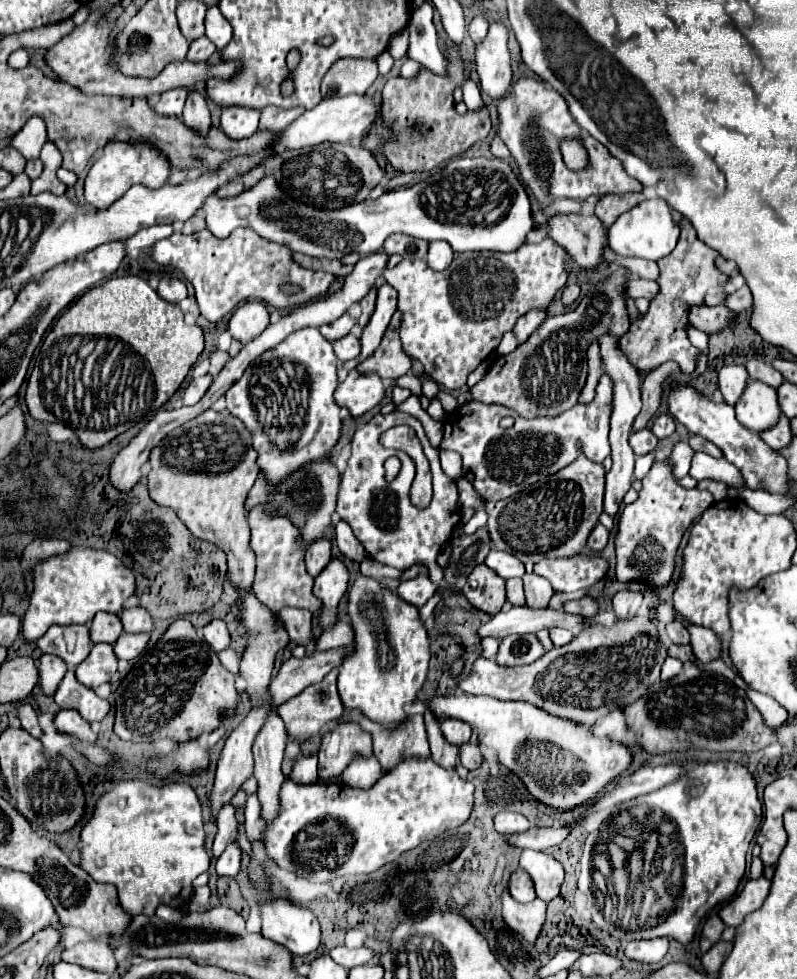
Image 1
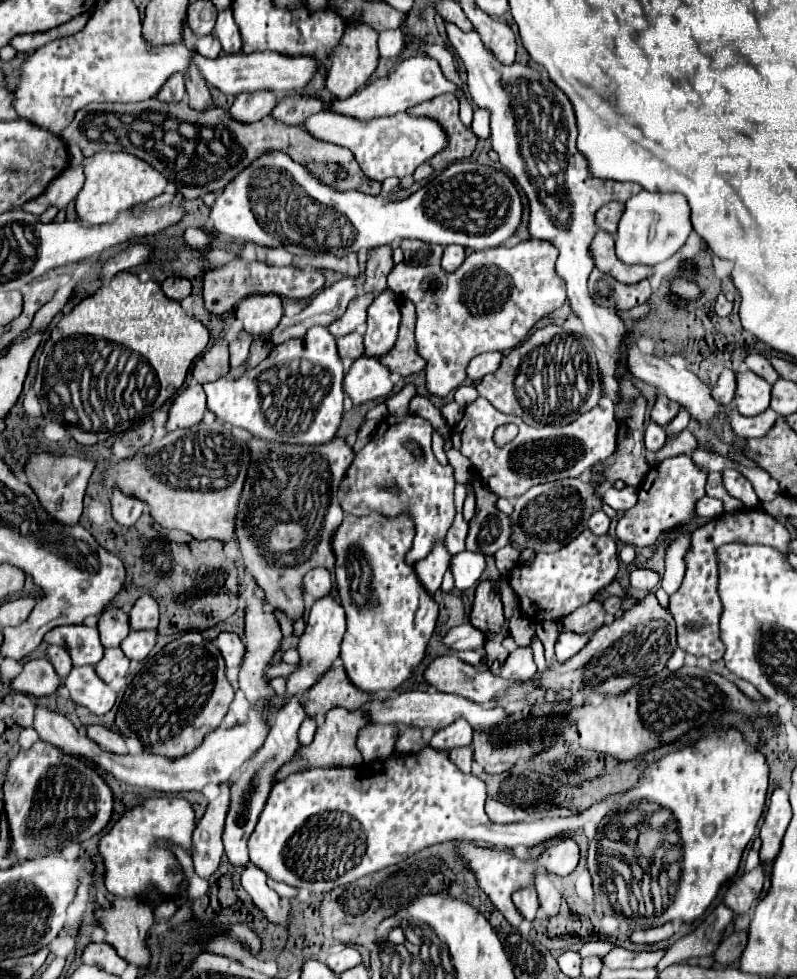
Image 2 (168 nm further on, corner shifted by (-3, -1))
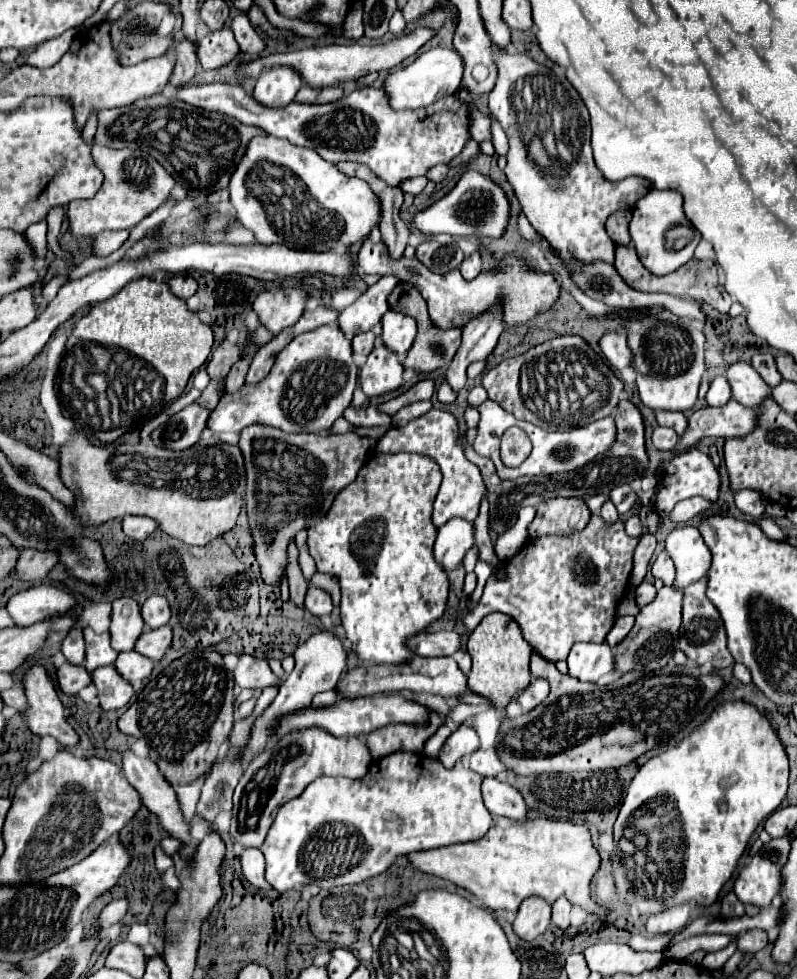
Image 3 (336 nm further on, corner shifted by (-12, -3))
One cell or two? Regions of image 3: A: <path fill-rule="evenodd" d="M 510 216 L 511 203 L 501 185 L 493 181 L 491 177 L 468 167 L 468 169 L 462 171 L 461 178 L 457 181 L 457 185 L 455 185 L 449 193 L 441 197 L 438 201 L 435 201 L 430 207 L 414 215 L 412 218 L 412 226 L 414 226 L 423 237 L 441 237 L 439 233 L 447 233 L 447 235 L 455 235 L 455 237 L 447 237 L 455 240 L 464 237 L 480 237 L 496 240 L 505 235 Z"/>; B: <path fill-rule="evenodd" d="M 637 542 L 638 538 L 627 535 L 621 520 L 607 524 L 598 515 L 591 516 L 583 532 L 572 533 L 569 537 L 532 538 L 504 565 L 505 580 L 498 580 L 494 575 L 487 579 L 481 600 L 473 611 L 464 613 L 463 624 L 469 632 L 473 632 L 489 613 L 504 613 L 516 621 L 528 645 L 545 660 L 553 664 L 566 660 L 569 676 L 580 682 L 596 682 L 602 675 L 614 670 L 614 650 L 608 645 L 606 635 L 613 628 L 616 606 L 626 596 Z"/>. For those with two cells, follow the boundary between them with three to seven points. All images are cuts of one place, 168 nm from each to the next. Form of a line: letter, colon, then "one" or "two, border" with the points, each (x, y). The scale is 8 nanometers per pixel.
A: one
B: two, border (605, 641), (577, 641), (570, 647), (565, 657), (566, 659)

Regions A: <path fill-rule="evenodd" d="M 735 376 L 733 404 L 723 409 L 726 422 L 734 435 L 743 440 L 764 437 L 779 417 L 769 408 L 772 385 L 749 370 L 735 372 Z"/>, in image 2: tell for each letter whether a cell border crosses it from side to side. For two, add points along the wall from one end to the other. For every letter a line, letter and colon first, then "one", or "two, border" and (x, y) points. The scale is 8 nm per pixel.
A: two, border (734, 403), (738, 412), (745, 416), (758, 414), (768, 407)

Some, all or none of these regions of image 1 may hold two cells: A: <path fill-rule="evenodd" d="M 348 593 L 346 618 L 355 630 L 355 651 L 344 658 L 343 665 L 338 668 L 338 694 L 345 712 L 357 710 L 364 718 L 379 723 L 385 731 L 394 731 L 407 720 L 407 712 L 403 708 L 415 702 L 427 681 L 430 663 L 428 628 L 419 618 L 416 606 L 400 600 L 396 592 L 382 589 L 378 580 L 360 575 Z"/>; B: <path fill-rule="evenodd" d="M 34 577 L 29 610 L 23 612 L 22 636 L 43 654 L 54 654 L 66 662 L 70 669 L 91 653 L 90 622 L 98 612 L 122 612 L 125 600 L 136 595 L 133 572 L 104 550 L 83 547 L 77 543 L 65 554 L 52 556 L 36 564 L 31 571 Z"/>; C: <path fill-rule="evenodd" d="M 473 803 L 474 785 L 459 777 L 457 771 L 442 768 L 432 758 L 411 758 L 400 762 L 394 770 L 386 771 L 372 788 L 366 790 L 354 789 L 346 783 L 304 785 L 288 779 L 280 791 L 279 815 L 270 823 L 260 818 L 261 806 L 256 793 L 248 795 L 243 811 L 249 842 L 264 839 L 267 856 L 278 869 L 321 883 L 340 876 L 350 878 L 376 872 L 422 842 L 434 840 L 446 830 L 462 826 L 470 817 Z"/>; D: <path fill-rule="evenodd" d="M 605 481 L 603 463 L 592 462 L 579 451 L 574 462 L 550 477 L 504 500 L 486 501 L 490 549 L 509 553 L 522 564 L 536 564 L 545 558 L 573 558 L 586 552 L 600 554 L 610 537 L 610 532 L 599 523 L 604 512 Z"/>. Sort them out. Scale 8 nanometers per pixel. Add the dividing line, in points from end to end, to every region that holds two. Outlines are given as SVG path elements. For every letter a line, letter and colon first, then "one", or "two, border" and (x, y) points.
A: one
B: two, border (88, 626), (76, 623), (68, 625), (54, 624), (34, 642)
C: one
D: two, border (598, 522), (590, 531), (586, 540), (585, 548), (587, 551)

